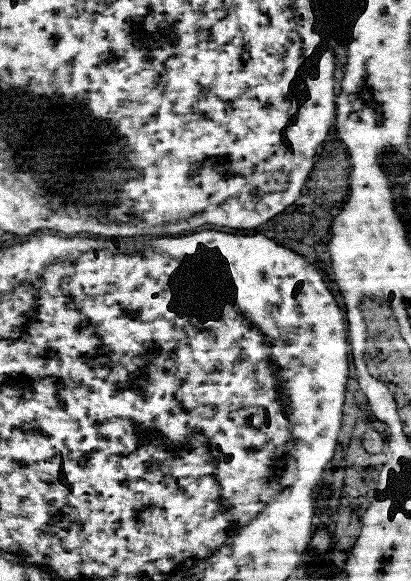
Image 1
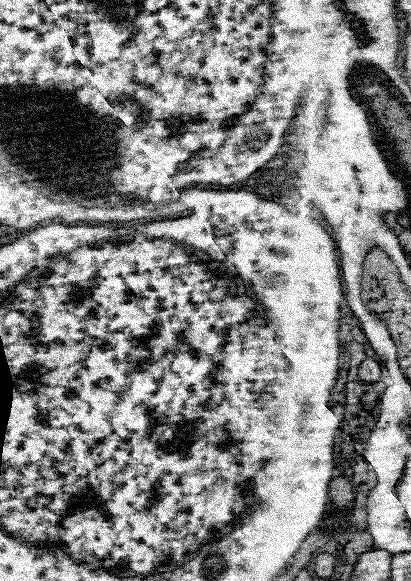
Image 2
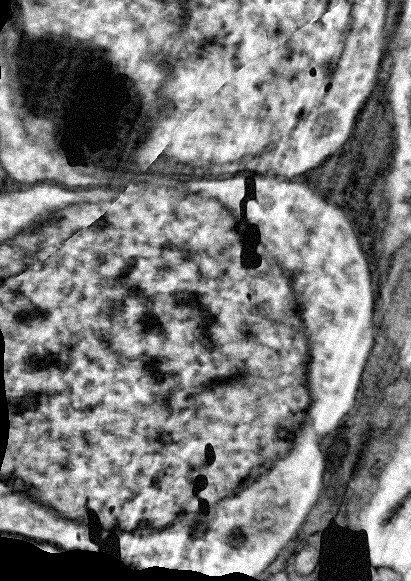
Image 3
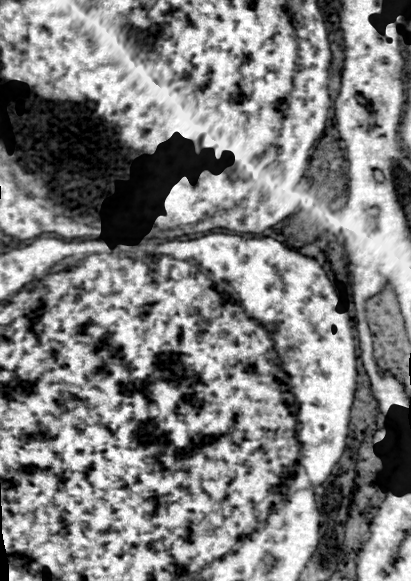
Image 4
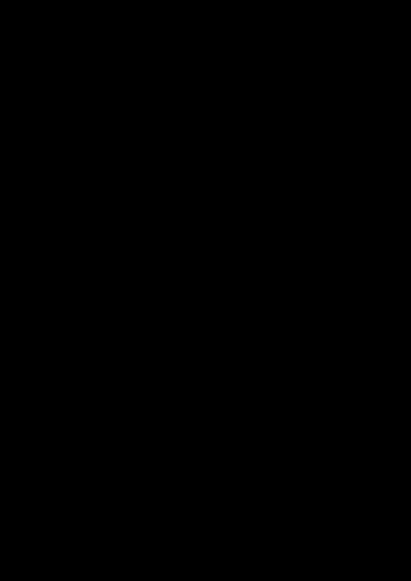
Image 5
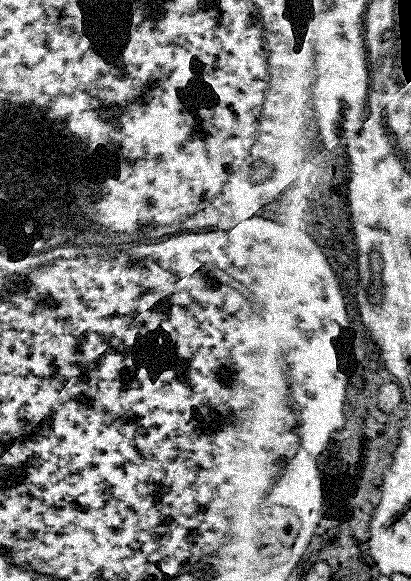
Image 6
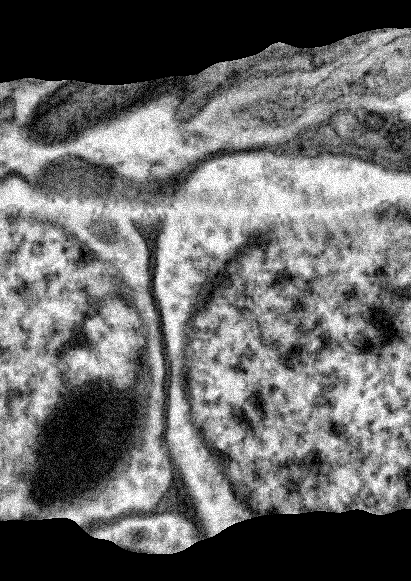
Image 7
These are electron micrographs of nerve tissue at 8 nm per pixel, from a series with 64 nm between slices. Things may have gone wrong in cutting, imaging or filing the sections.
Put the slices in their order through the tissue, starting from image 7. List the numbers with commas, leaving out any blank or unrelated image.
7, 2, 1, 4, 3, 6

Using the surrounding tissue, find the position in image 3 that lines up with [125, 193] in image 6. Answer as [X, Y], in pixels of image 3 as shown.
[193, 124]

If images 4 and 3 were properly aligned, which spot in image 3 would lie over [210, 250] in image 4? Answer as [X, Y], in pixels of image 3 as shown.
[236, 192]

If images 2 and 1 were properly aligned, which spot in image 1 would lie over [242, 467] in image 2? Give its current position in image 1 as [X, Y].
[224, 491]

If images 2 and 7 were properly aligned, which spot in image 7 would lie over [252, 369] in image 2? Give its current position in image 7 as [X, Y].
[313, 246]

